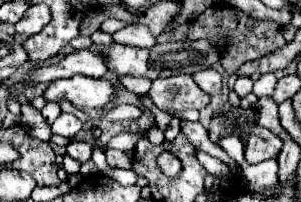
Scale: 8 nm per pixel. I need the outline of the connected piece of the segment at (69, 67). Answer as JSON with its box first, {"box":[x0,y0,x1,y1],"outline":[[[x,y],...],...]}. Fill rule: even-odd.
{"box":[29,51,109,83],"outline":[[[75,51],[67,55],[61,63],[51,65],[51,67],[37,67],[31,71],[29,81],[39,83],[39,81],[55,81],[63,77],[73,77],[73,75],[89,75],[95,79],[101,79],[109,73],[109,67],[105,67],[105,59],[97,55],[97,51]]]}

